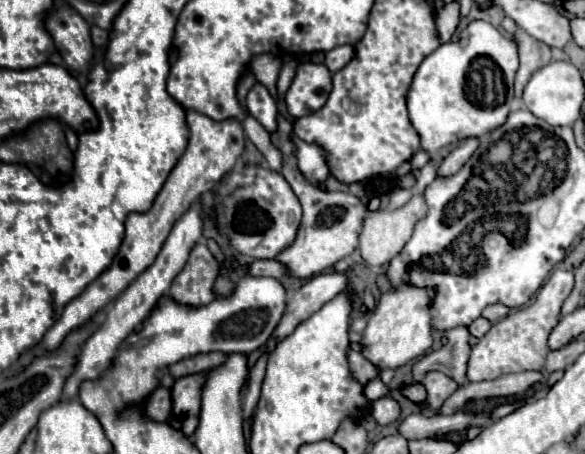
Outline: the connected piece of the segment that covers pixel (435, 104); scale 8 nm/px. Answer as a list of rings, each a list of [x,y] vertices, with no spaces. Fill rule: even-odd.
[[[483,20],[471,22],[457,42],[441,44],[429,54],[419,66],[407,98],[409,118],[421,136],[421,150],[435,154],[451,142],[483,136],[501,126],[511,108],[517,66],[517,44]]]

